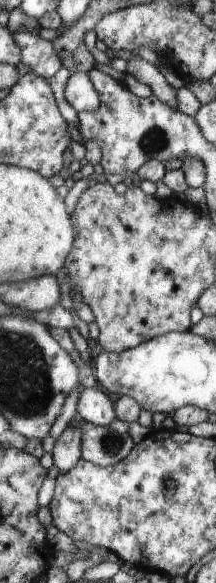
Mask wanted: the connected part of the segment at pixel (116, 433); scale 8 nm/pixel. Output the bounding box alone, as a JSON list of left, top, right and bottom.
[67,419,135,467]

